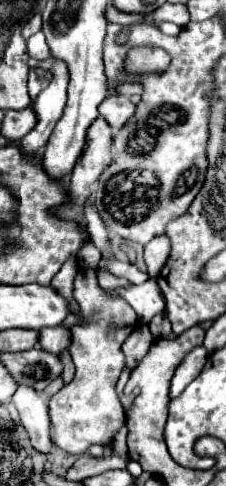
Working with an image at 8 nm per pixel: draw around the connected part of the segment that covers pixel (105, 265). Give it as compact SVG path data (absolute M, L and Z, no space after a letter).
M99 260L99 266L97 270L105 270L105 272L111 272L113 276L123 276L127 280L131 280L133 284L143 284L147 280L147 274L139 272L133 264L129 262L119 262L119 260Z

